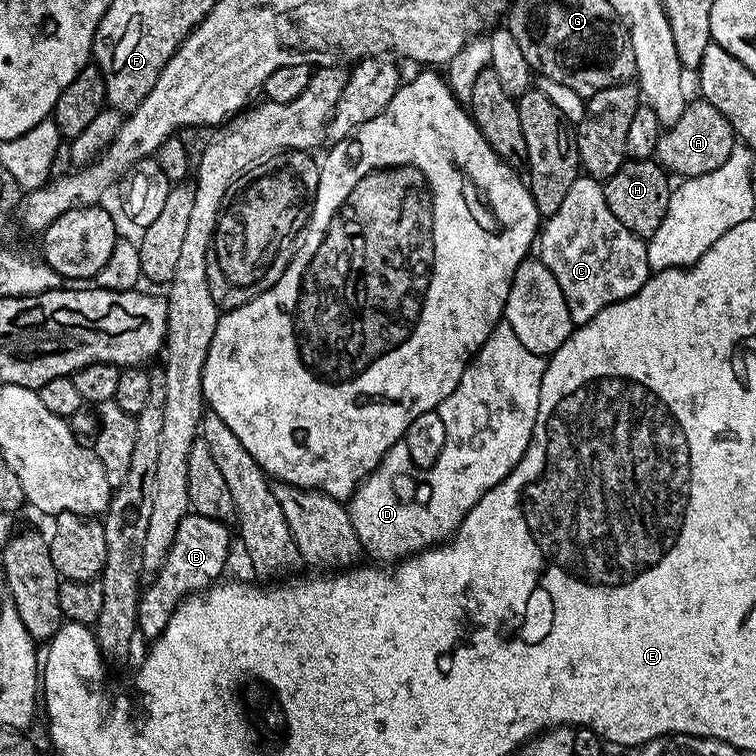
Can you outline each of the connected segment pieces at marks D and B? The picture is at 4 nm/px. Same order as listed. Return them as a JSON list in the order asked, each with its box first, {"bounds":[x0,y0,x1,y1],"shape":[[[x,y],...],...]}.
[{"bounds":[347,322,545,562],"shape":[[[501,322],[486,338],[480,351],[472,357],[467,370],[462,374],[458,386],[440,404],[438,409],[442,423],[446,426],[446,440],[442,452],[454,454],[454,474],[450,472],[448,462],[440,464],[440,490],[434,490],[434,498],[416,496],[408,488],[406,478],[406,453],[397,446],[388,451],[376,471],[371,472],[352,493],[347,510],[357,531],[363,551],[372,555],[376,562],[399,562],[426,548],[435,548],[453,536],[466,514],[482,498],[482,494],[498,486],[510,474],[512,467],[522,458],[526,446],[532,437],[534,422],[538,414],[540,387],[544,373],[545,357],[531,353],[522,346],[510,325]]]},{"bounds":[138,514,234,638],"shape":[[[189,514],[182,518],[178,532],[160,571],[155,573],[152,585],[145,587],[140,594],[138,606],[138,632],[141,637],[155,638],[164,632],[170,622],[172,611],[193,594],[199,594],[213,582],[219,581],[224,572],[224,563],[228,560],[228,547],[234,544],[234,536],[228,533],[229,525],[222,520]]]}]

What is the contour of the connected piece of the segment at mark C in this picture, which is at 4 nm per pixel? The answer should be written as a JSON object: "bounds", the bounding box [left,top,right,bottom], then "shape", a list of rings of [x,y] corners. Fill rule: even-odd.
{"bounds":[538,174,652,325],"shape":[[[581,174],[570,186],[558,213],[547,217],[538,236],[538,256],[560,285],[573,325],[588,324],[593,316],[608,305],[632,297],[648,281],[652,271],[649,266],[647,243],[634,235],[614,217],[606,203],[603,183],[587,174]]]}

